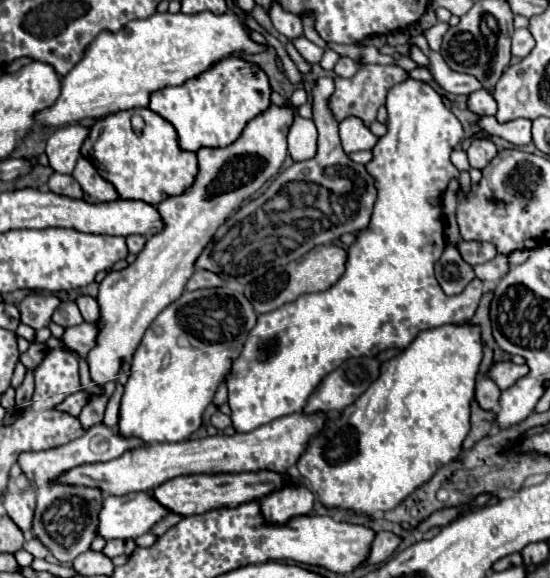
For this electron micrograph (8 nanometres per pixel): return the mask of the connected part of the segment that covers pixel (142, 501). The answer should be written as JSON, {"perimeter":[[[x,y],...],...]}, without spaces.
{"perimeter":[[[130,492],[128,496],[108,496],[104,500],[104,506],[100,510],[100,524],[98,524],[98,534],[104,536],[106,540],[114,538],[138,538],[146,532],[152,530],[152,524],[158,524],[168,512],[168,508],[160,508],[148,492]]]}

